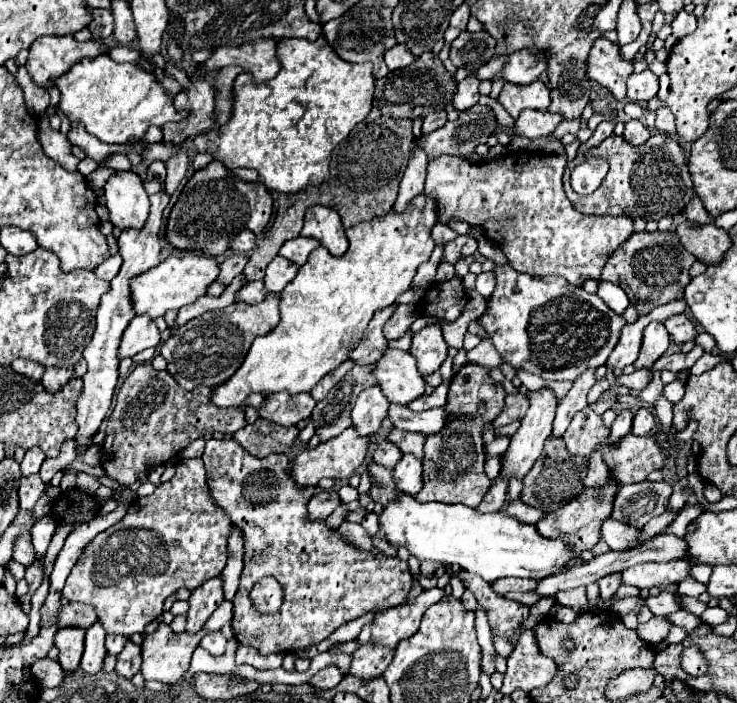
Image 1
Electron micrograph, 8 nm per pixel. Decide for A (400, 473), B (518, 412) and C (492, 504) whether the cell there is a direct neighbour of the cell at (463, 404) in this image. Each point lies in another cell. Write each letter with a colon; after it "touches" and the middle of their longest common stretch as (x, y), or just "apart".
A: touches (421, 478)
B: touches (502, 410)
C: touches (483, 496)

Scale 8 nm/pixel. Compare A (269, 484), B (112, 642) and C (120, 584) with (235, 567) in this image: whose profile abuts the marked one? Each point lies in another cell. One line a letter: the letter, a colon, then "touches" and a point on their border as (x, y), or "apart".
A: touches (242, 559)
B: apart
C: touches (226, 550)

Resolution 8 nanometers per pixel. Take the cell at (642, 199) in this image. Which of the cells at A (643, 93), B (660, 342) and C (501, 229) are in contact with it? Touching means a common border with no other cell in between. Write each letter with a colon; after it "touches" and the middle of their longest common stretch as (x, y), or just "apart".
A: apart
B: apart
C: touches (584, 212)

